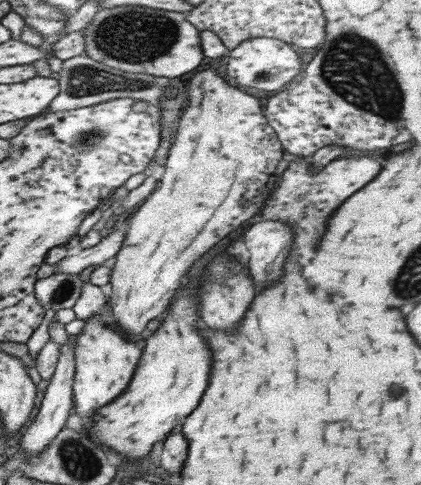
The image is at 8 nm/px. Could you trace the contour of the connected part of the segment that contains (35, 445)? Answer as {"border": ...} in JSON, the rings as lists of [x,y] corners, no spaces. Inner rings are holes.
{"border":[[[68,335],[68,343],[58,347],[58,363],[56,369],[48,381],[48,387],[44,389],[44,397],[38,405],[38,413],[32,419],[30,427],[24,431],[24,439],[20,439],[20,449],[24,449],[28,453],[28,457],[38,455],[40,451],[46,449],[46,445],[64,429],[64,423],[68,419],[68,415],[72,413],[74,407],[74,395],[72,395],[72,383],[74,383],[74,371],[76,371],[76,361],[74,361],[74,337]]]}

